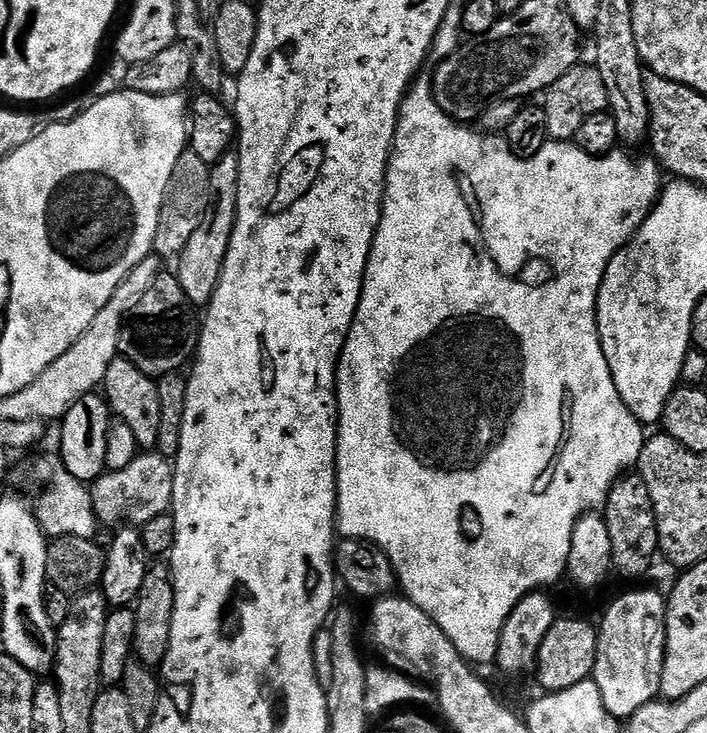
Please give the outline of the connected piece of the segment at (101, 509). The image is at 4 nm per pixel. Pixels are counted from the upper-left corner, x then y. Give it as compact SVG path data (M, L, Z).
M152 450L137 455L122 470L105 471L104 475L91 481L90 491L95 504L96 519L101 525L143 526L154 518L165 515L172 504L172 495L176 492L176 476L172 473L172 464L164 456L155 456Z

